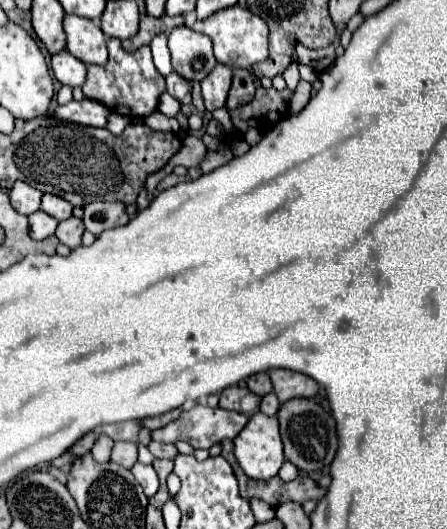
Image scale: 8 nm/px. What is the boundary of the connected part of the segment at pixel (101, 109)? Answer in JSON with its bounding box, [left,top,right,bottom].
[54,100,110,128]

